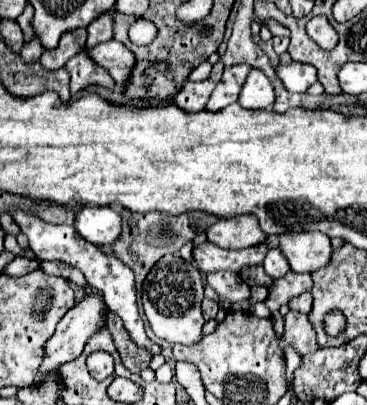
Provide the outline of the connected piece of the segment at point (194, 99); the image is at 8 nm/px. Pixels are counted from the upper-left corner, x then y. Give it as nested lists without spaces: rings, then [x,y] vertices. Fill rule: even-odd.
[[[218,61],[212,67],[212,73],[210,73],[210,77],[206,81],[200,81],[200,83],[186,81],[182,85],[182,89],[178,91],[178,95],[174,97],[176,105],[180,109],[184,109],[184,111],[190,111],[190,113],[198,113],[198,111],[206,109],[210,93],[214,91],[216,83],[222,79],[222,73],[224,73],[224,65],[222,65],[222,61]]]

